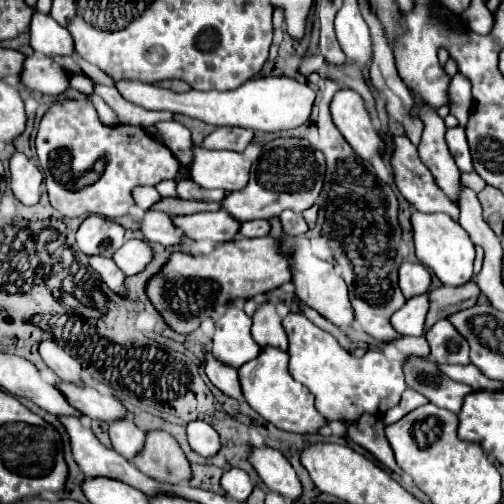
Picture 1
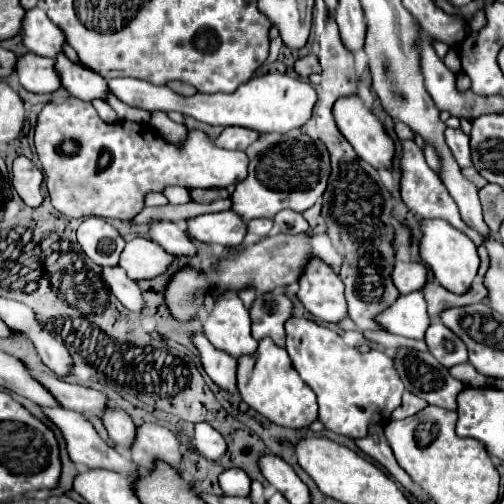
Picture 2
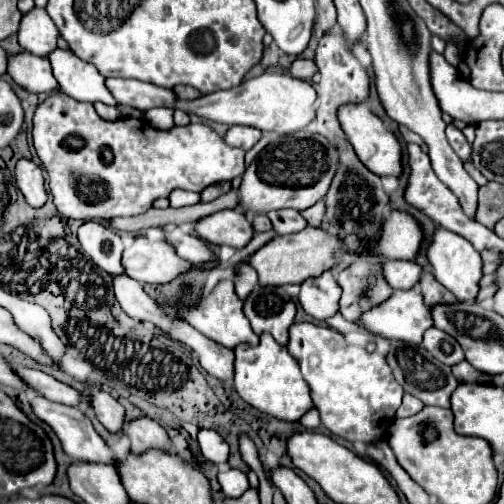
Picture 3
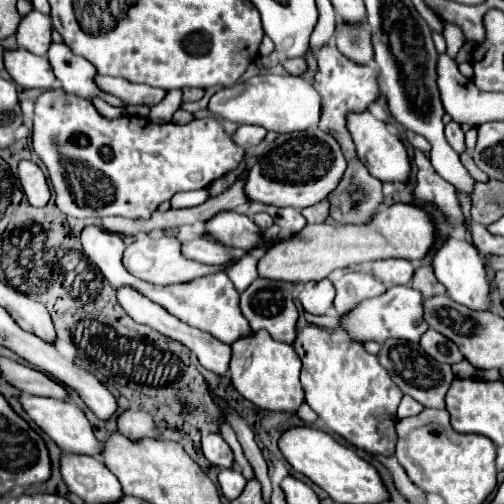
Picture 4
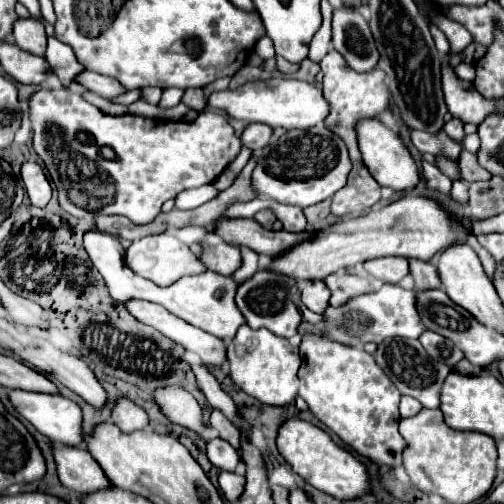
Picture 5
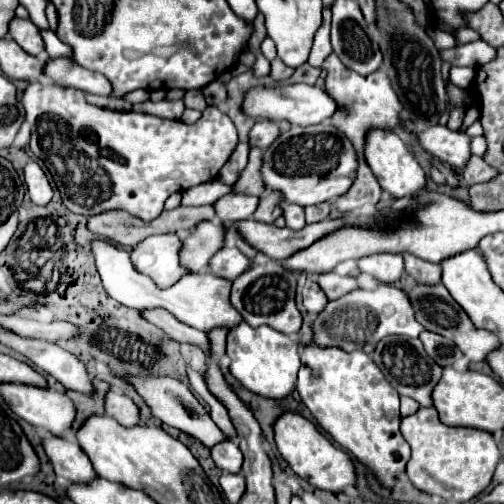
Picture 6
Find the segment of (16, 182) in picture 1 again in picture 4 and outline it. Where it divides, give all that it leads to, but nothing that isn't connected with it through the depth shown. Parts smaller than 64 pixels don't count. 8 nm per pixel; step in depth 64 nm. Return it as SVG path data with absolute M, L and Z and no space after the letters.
M22 160L18 164L18 180L32 206L36 206L36 208L46 206L46 202L50 200L50 188L48 188L44 172L38 168L38 164L34 164L30 160Z

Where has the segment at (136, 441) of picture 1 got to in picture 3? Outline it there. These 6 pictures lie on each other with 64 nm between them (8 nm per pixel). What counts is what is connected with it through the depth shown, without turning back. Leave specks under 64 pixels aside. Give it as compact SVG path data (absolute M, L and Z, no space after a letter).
M90 386L88 392L92 396L92 408L96 410L96 416L104 424L104 428L110 430L112 434L118 434L120 430L124 430L124 424L128 424L128 420L118 400L114 400L108 392L96 386Z

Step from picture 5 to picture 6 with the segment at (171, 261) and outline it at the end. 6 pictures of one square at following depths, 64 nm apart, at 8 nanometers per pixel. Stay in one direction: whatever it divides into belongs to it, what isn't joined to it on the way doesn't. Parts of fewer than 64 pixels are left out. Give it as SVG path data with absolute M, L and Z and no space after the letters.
M176 234L148 236L132 248L130 260L140 274L150 276L160 288L168 288L190 274L180 264L180 238Z

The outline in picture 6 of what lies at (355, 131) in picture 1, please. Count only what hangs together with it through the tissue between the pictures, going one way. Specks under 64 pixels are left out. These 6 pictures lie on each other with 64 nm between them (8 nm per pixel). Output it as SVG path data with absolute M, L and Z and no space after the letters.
M370 128L368 136L366 136L366 148L364 148L364 156L368 166L372 168L378 184L382 186L382 190L390 192L394 198L404 198L404 196L412 196L418 190L424 188L426 184L426 174L420 168L420 164L416 162L414 154L404 146L404 142L392 132L392 130L378 130L378 128Z

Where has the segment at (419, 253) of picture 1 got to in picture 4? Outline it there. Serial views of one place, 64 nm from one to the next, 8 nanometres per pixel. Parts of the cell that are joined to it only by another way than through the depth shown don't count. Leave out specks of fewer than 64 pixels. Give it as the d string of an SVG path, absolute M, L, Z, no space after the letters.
M446 236L444 242L442 242L442 246L436 248L436 252L434 252L432 268L434 268L436 278L446 286L448 296L452 300L456 300L458 304L464 304L468 308L474 308L474 310L486 308L490 286L488 286L488 280L486 280L484 260L480 258L478 250L470 242L458 240L454 236Z

